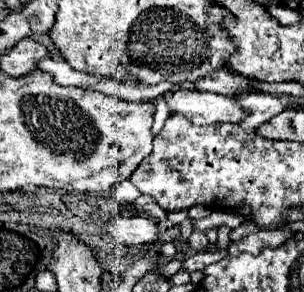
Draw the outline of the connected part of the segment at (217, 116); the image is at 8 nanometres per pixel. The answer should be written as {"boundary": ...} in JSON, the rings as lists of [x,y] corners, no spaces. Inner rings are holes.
{"boundary":[[[178,90],[166,92],[166,104],[172,114],[182,114],[194,124],[216,124],[216,122],[242,122],[248,110],[236,100],[222,94],[198,92],[198,90]]]}

